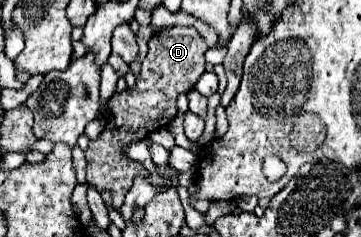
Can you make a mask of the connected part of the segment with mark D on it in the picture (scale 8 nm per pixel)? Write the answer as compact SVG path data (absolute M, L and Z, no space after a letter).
M173 26L155 32L155 38L149 40L149 52L141 62L141 72L137 74L137 82L133 88L127 88L115 94L109 102L109 126L105 132L89 144L84 152L87 158L87 184L93 186L99 194L103 190L111 192L113 208L117 210L133 180L137 176L145 176L147 170L125 156L123 148L143 140L147 134L167 126L177 116L177 96L181 92L193 90L199 76L205 72L205 50L207 44L193 28Z

